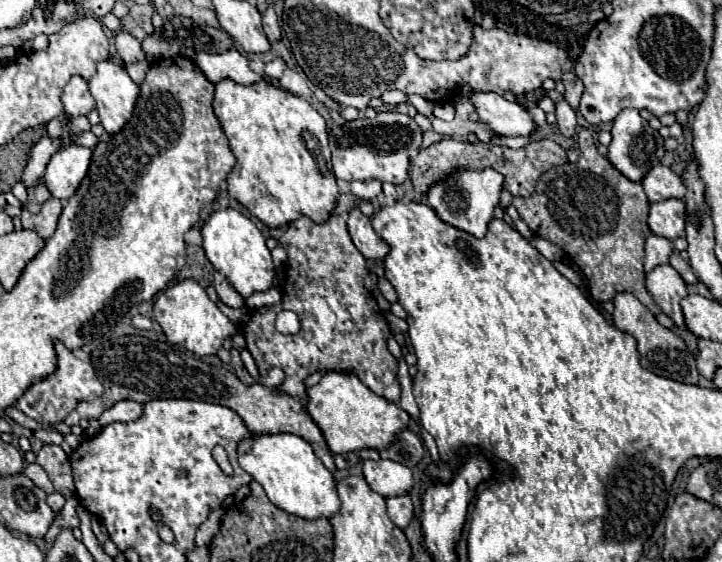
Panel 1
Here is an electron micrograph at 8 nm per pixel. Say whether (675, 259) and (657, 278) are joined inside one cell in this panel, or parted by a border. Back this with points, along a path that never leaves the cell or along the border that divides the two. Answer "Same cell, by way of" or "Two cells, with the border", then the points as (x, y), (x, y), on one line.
Two cells, with the border (669, 264), (672, 265), (672, 267), (674, 267), (674, 269), (676, 269), (678, 273), (680, 273), (682, 279), (684, 279), (687, 285)

